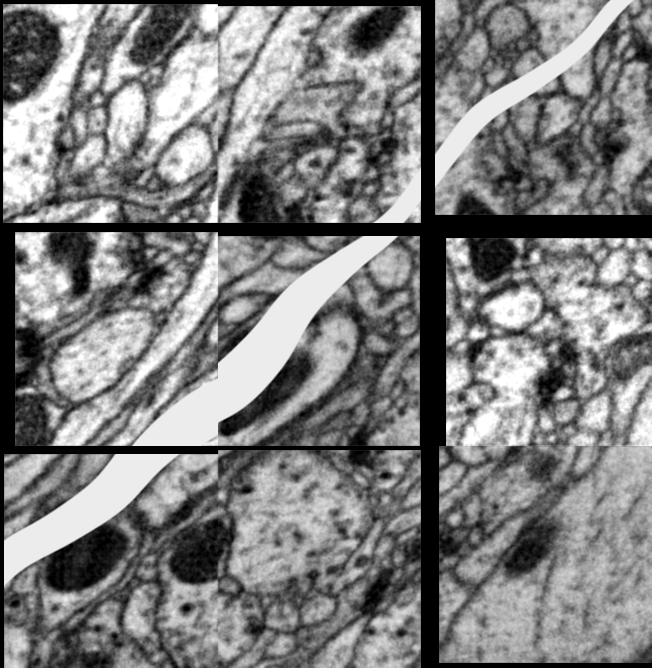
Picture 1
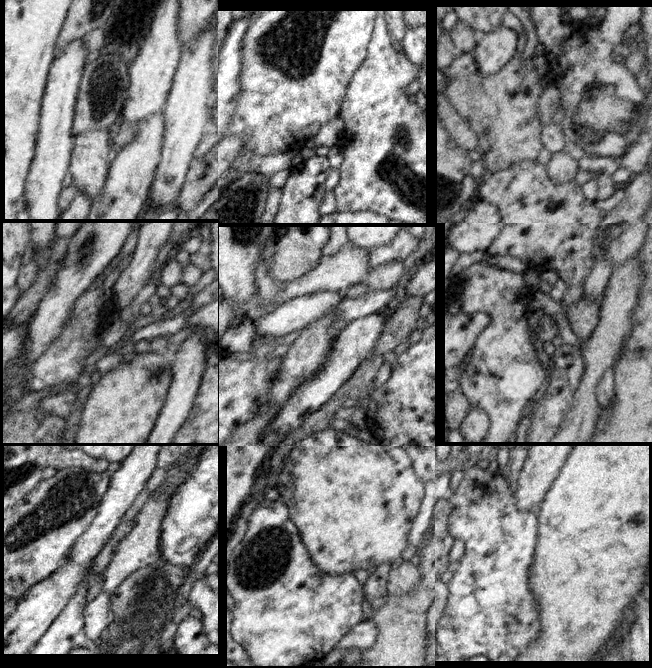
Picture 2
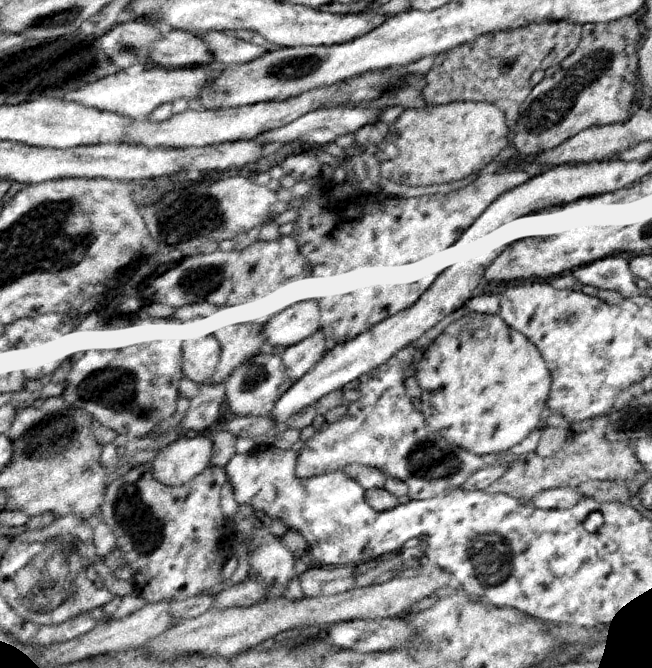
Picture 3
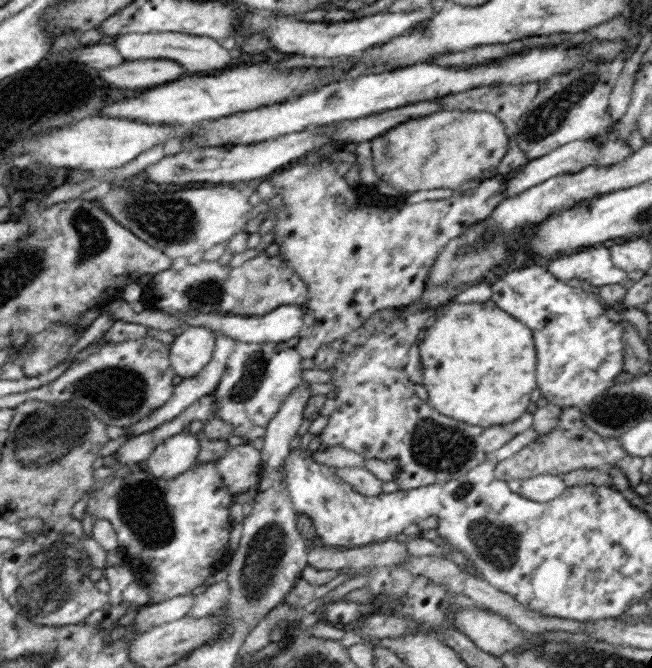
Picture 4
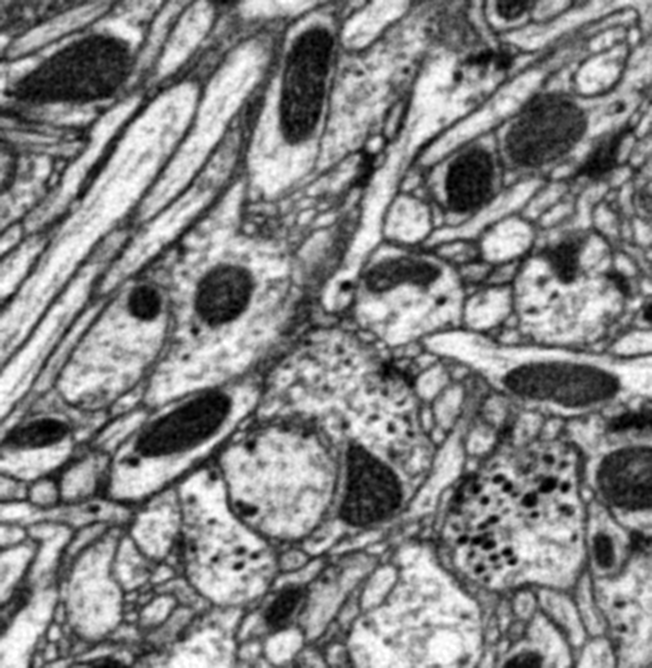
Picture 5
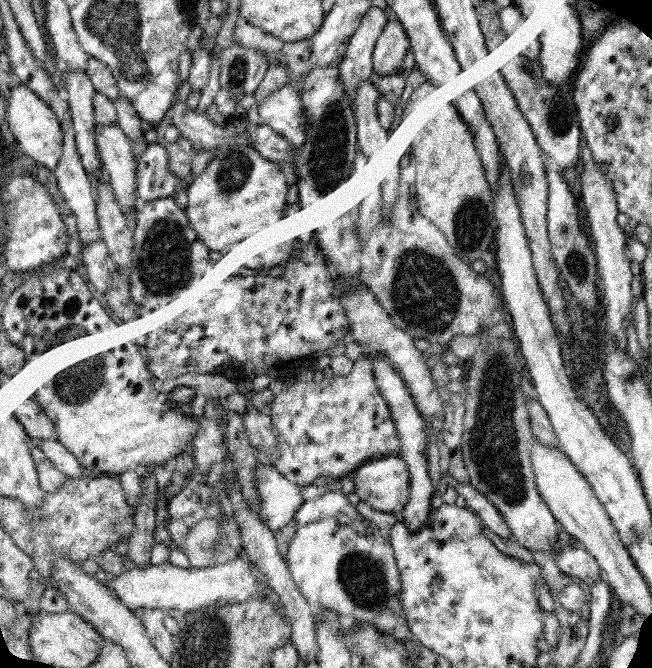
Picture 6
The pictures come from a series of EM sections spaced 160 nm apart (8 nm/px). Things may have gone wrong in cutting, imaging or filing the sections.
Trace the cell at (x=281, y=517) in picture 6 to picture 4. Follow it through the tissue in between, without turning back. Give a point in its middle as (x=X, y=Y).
(x=240, y=468)

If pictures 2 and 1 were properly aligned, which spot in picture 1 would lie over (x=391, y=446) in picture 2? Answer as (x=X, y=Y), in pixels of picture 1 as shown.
(x=345, y=477)

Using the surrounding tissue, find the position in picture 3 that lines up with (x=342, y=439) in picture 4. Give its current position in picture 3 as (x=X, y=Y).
(x=342, y=450)

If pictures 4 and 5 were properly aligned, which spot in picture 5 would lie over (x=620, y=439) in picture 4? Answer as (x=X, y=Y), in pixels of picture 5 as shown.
(x=288, y=645)

